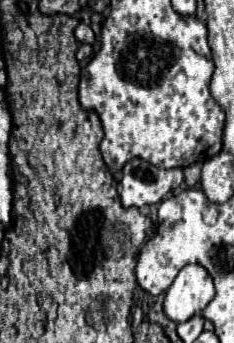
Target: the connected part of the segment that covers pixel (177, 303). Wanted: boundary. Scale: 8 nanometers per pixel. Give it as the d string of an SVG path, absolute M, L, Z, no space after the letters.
M187 265L179 271L171 287L167 289L163 311L175 323L185 323L193 315L201 313L213 299L215 287L211 277L199 265Z

